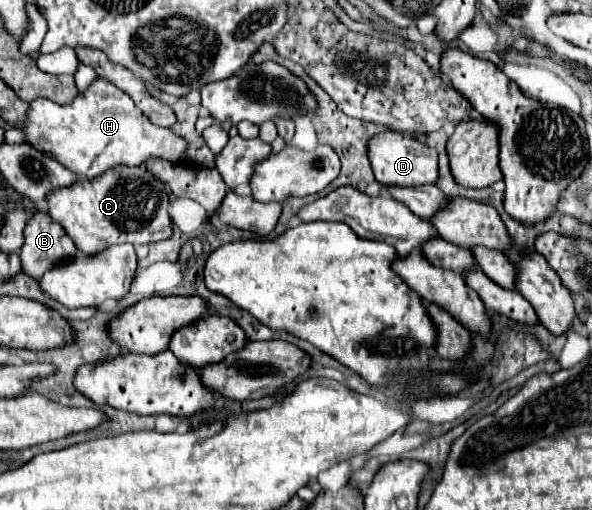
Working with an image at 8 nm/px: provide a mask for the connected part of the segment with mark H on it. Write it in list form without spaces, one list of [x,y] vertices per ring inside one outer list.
[[[96,79],[84,93],[78,93],[76,99],[70,105],[58,105],[50,99],[36,99],[30,103],[28,121],[24,125],[26,139],[32,147],[38,151],[52,155],[58,163],[62,163],[66,169],[76,173],[78,177],[94,179],[106,173],[112,167],[126,165],[126,167],[144,167],[148,159],[166,159],[174,165],[186,163],[186,141],[172,133],[172,129],[154,125],[132,101],[130,95],[126,95],[122,89],[112,85],[106,79]]]

